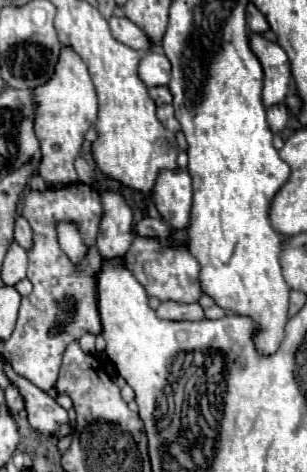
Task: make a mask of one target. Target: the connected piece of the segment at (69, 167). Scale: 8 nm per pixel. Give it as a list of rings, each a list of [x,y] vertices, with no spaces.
[[[62,48],[62,58],[58,60],[58,70],[54,72],[54,78],[50,78],[46,86],[38,86],[38,90],[34,90],[34,96],[38,102],[34,130],[42,148],[38,174],[48,188],[64,188],[78,182],[74,160],[82,152],[86,132],[96,124],[98,118],[96,90],[86,64],[70,48]]]

